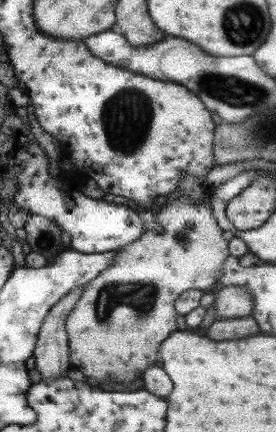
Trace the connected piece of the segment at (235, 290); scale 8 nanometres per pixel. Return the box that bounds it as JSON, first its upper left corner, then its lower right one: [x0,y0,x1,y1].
[215,285,255,320]

